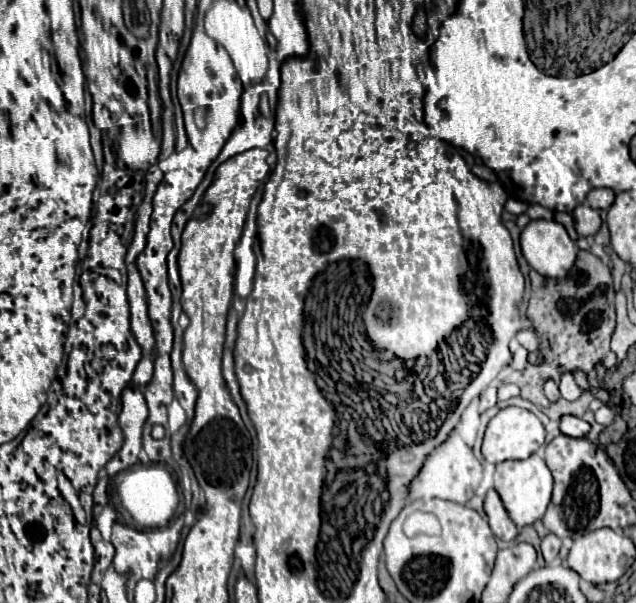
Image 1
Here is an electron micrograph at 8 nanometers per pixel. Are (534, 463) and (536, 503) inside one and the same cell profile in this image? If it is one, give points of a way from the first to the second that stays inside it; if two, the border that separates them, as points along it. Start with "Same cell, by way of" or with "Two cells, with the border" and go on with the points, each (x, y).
Same cell, by way of (539, 472)

